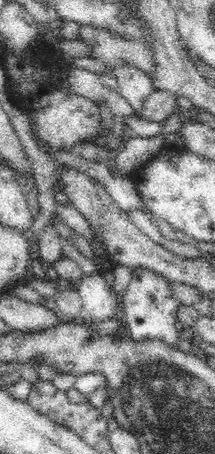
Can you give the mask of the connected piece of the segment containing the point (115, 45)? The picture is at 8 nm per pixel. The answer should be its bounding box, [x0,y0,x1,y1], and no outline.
[78,26,154,80]

